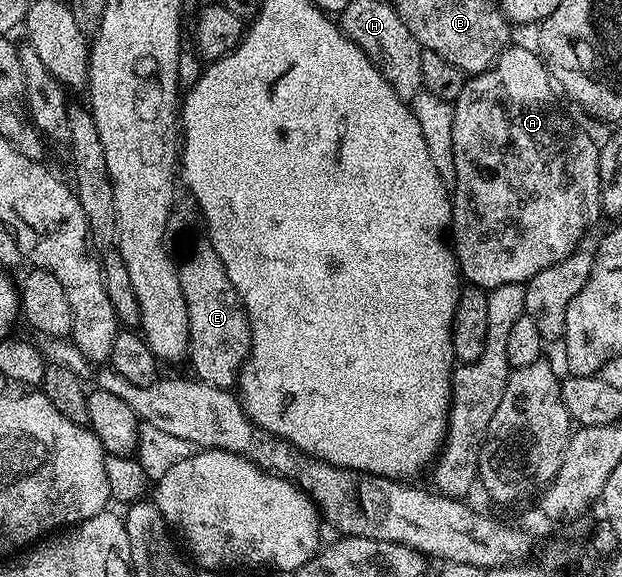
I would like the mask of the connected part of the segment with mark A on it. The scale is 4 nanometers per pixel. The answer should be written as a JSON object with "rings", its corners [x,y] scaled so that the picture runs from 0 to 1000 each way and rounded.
{"rings":[[[818,76],[805,87],[797,99],[797,109],[788,120],[775,123],[772,128],[760,128],[751,137],[743,153],[743,159],[733,168],[733,175],[727,179],[727,255],[730,256],[730,305],[733,310],[723,319],[723,341],[727,347],[727,383],[723,386],[723,425],[728,440],[733,442],[733,458],[740,464],[740,471],[748,490],[767,496],[777,503],[793,503],[794,499],[807,499],[807,492],[833,492],[841,489],[844,492],[852,487],[860,475],[871,471],[871,464],[884,464],[891,458],[897,458],[897,451],[910,451],[910,444],[916,444],[934,425],[932,419],[939,412],[939,397],[944,395],[950,385],[958,385],[968,378],[968,359],[965,354],[965,253],[957,246],[942,227],[932,218],[924,218],[904,192],[894,185],[894,163],[891,154],[891,137],[881,125],[879,114],[875,111],[875,102],[868,99],[860,85],[847,87],[842,80],[828,80]]]}

